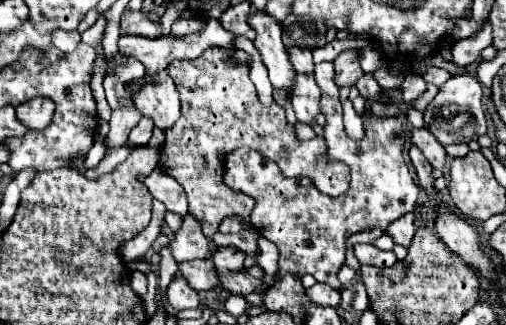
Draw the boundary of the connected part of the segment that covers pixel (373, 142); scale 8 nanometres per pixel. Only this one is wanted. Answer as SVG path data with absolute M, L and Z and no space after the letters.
M321 62L315 66L317 84L323 90L321 112L327 118L323 132L329 154L333 154L337 160L345 160L355 176L355 186L351 186L341 200L325 198L313 190L313 184L307 178L285 178L273 160L245 146L225 156L225 184L255 198L255 208L251 214L253 228L279 248L281 258L291 258L291 264L279 264L281 276L291 272L297 272L299 276L311 274L317 282L329 282L335 290L341 290L337 272L345 262L347 236L369 226L387 228L403 214L415 210L419 192L403 156L405 136L401 138L401 120L395 116L377 118L367 106L365 114L361 116L365 128L363 140L357 142L349 138L343 128L339 88L333 76L335 68L331 62Z

